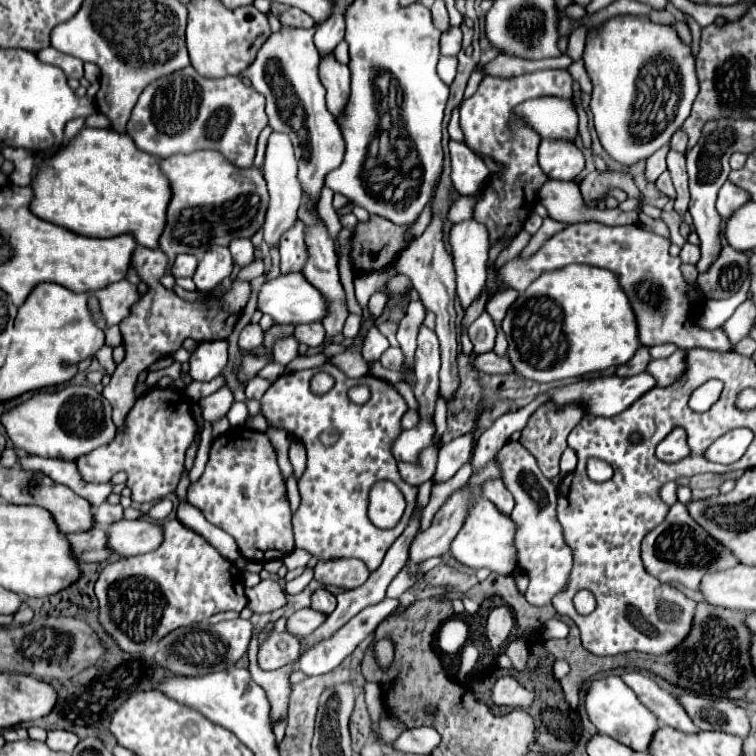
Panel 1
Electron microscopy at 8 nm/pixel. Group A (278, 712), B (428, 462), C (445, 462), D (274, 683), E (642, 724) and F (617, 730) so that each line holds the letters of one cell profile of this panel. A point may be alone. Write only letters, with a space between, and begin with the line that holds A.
A D
B
C
E F

